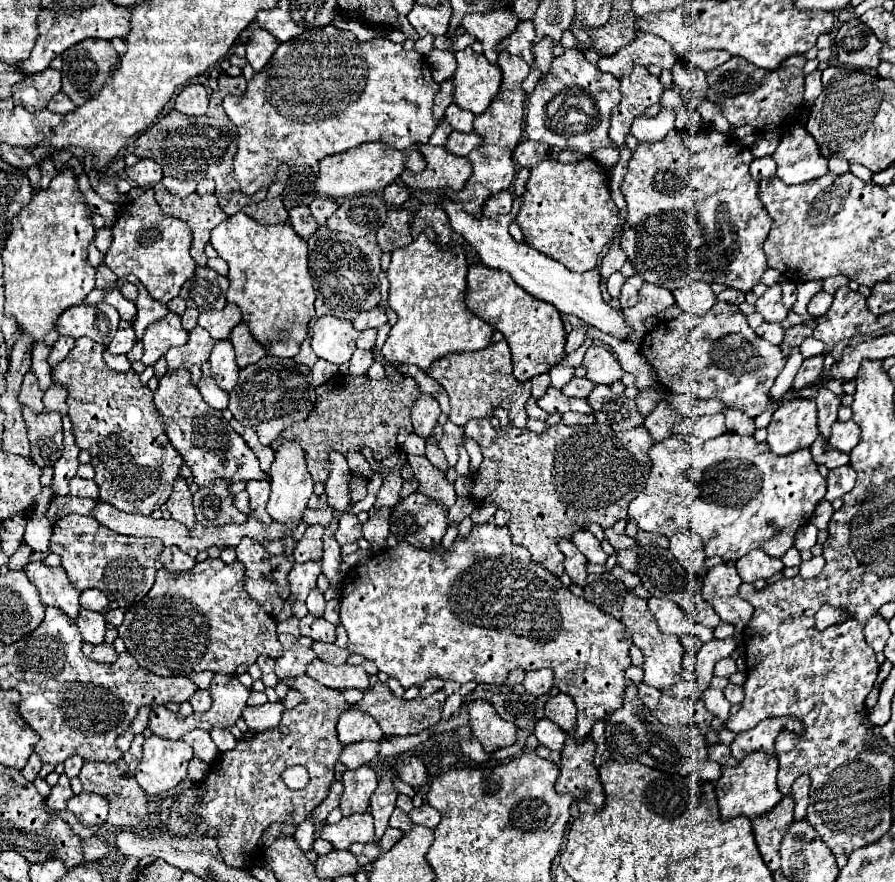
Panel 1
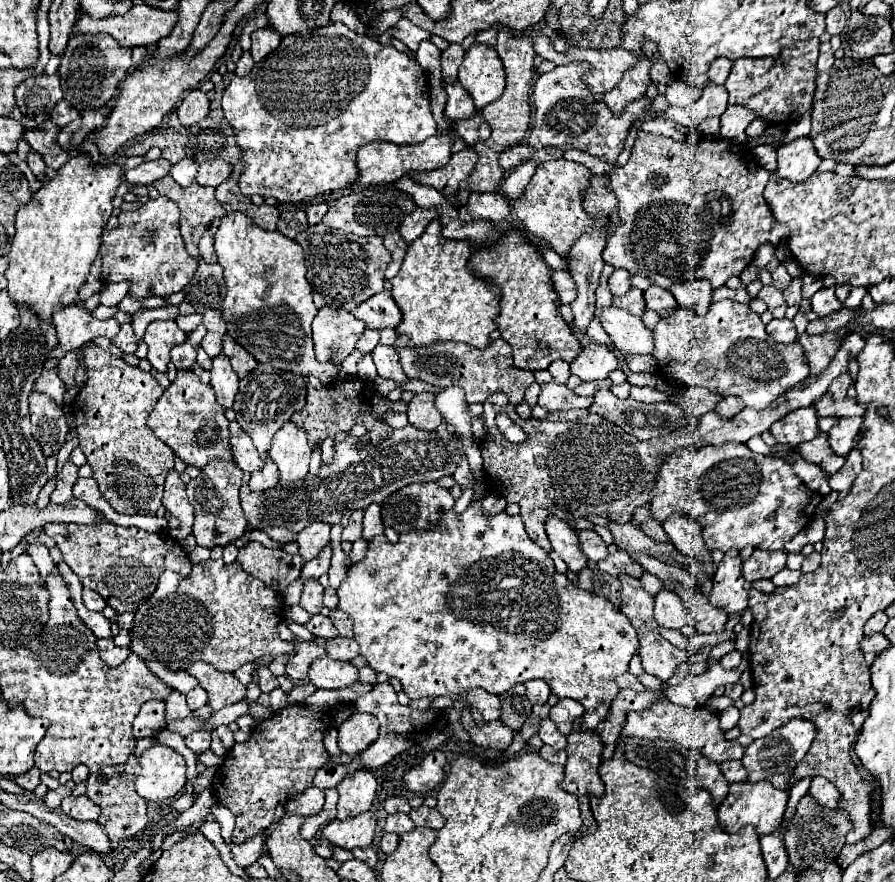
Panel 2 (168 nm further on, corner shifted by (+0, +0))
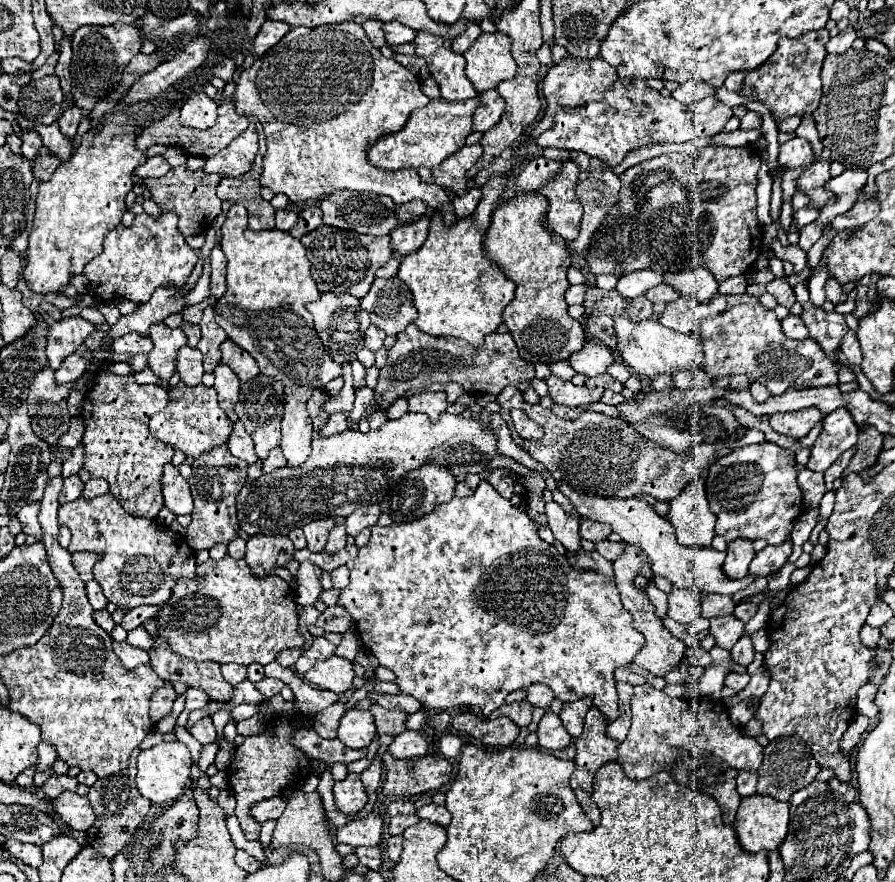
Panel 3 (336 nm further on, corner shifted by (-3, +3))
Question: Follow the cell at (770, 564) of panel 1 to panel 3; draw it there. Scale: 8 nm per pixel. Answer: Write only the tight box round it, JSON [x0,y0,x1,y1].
[750,538,792,576]

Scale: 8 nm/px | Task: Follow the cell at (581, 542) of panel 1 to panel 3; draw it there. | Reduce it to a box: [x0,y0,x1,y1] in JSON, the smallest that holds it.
[580,518,612,542]

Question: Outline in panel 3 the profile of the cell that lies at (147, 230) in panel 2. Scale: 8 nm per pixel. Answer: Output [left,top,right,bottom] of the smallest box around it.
[82,212,196,304]

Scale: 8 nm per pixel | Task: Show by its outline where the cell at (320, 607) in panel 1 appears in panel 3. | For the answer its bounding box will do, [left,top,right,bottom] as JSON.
[296,562,322,606]

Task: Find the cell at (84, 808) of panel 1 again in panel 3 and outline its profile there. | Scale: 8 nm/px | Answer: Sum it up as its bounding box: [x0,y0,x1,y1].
[50,792,94,832]

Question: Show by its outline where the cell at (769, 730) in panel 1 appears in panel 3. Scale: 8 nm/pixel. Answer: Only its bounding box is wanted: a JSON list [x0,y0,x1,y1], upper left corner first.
[758,738,820,802]

